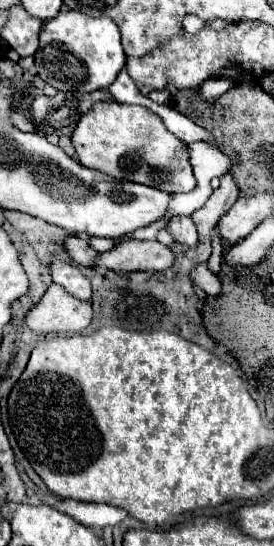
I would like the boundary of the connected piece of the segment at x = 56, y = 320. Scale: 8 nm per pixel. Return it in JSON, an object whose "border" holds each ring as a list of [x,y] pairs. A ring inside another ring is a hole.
{"border":[[[53,283],[27,313],[25,323],[37,333],[79,333],[91,323],[91,301],[79,301]]]}

